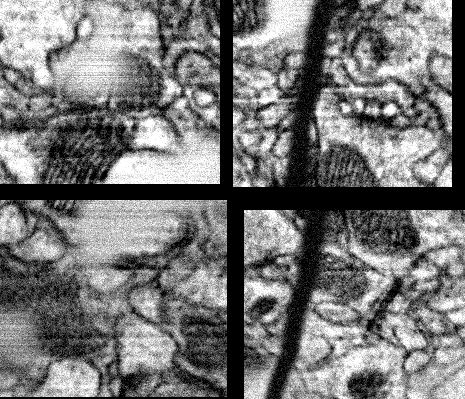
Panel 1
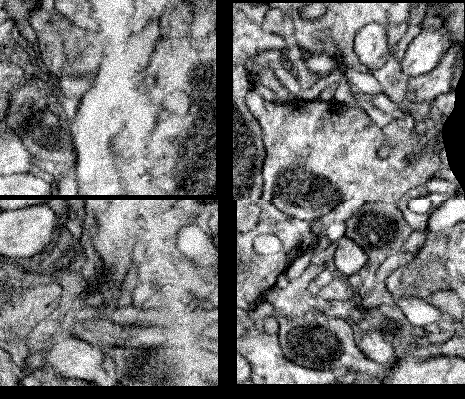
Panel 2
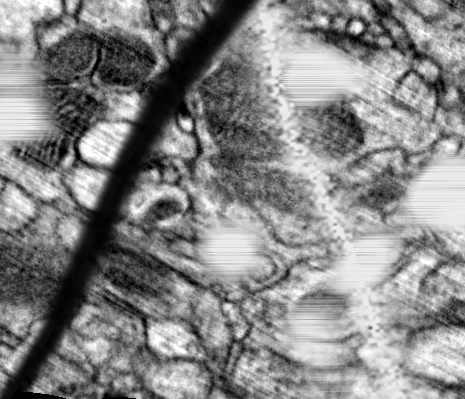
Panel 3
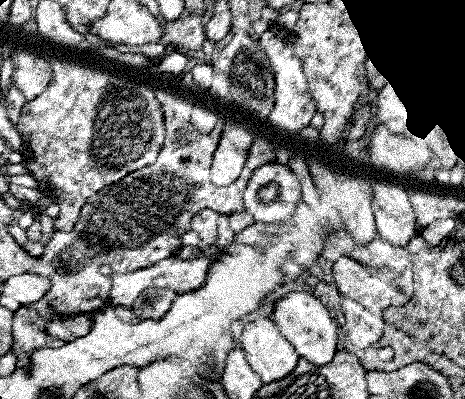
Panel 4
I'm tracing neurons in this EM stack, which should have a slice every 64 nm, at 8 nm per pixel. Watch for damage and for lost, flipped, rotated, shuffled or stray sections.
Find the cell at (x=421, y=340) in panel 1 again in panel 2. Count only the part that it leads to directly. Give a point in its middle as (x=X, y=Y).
(x=338, y=290)

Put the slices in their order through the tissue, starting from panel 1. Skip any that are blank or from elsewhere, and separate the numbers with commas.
1, 3, 4, 2

